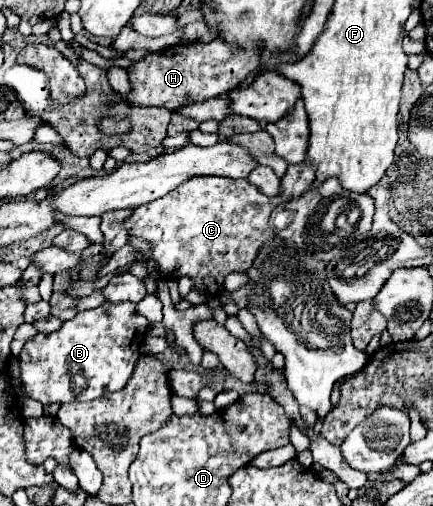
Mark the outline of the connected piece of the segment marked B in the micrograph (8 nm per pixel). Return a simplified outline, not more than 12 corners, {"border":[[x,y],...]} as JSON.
{"border":[[104,301],[20,353],[42,405],[122,389],[150,323]]}

